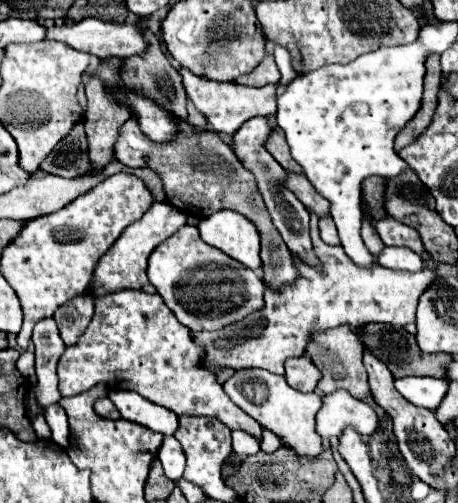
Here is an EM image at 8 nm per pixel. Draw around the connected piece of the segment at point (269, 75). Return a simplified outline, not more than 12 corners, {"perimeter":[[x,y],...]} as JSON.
{"perimeter":[[273,54],[251,74],[239,76],[233,82],[243,86],[277,84],[281,74]]}

